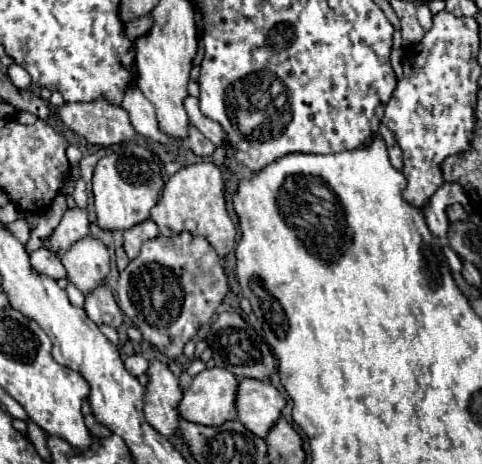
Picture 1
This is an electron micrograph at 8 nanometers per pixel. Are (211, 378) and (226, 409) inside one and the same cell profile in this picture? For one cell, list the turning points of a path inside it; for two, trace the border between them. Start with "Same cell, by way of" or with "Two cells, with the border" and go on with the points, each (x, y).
Same cell, by way of (214, 395)

